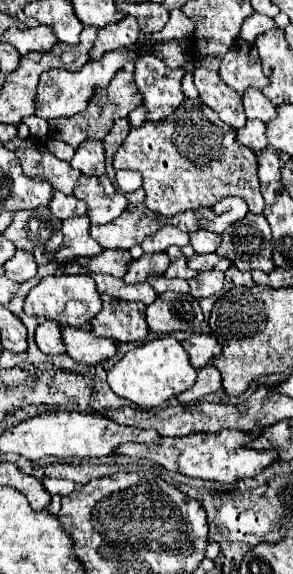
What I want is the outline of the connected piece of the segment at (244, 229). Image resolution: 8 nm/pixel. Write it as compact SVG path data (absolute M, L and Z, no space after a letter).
M247 212L247 216L231 224L221 238L217 254L229 258L241 272L271 272L275 268L271 258L271 228L263 214Z

